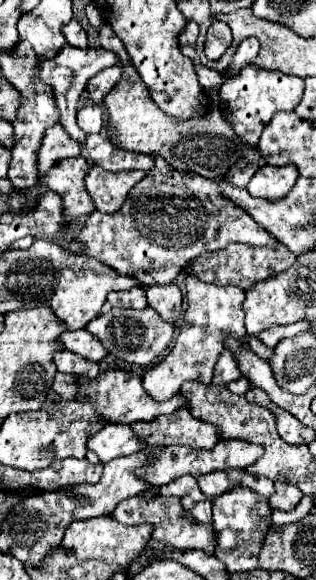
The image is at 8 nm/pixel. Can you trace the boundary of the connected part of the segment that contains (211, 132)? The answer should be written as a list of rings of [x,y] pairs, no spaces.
[[[103,24],[99,30],[99,44],[105,46],[107,50],[117,50],[119,54],[119,64],[123,64],[125,72],[123,78],[113,86],[113,90],[105,96],[103,104],[107,108],[107,128],[111,132],[111,142],[113,146],[119,146],[123,150],[135,150],[143,154],[153,154],[153,156],[163,156],[175,170],[183,172],[195,172],[205,178],[221,178],[229,168],[245,156],[251,164],[263,166],[265,160],[259,152],[257,146],[245,144],[243,140],[237,140],[237,134],[229,128],[229,122],[223,118],[219,120],[209,120],[209,114],[203,118],[191,118],[191,120],[177,120],[165,116],[157,104],[151,100],[143,80],[135,72],[135,68],[129,62],[129,56],[123,48],[123,42],[119,36],[113,32],[111,24]]]

